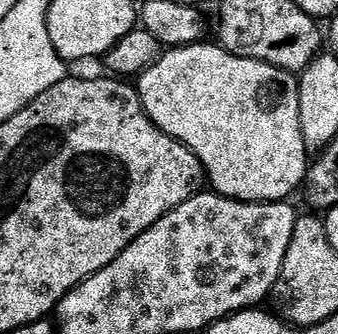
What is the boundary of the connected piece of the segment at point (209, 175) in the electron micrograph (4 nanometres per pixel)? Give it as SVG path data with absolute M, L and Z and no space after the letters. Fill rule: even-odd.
M195 44L192 46L175 46L167 49L150 67L139 74L136 79L136 89L142 106L146 109L146 115L156 123L168 136L172 136L178 142L192 151L200 160L204 171L204 178L212 185L213 193L222 195L223 198L234 198L238 202L284 202L291 196L299 193L300 187L305 183L308 169L308 151L304 144L304 136L300 132L300 96L298 95L298 78L291 71L281 70L272 64L264 64L260 60L241 58L230 54L217 44Z

